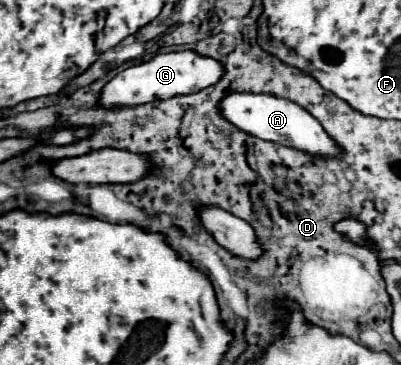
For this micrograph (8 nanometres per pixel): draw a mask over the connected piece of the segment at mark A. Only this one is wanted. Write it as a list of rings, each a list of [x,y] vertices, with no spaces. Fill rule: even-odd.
[[[232,93],[228,97],[222,99],[220,103],[222,115],[234,123],[238,129],[242,129],[248,135],[272,141],[272,143],[280,143],[292,149],[298,149],[302,153],[314,155],[314,157],[324,157],[324,159],[334,159],[342,153],[340,145],[324,131],[324,127],[300,105],[282,99],[282,97],[274,97],[274,95],[256,95],[256,93]]]

